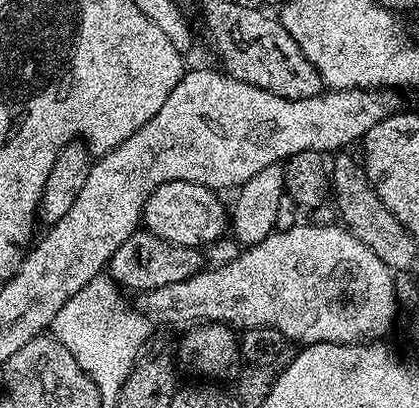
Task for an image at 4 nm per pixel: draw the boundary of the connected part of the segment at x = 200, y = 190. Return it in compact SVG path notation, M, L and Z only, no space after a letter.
M173 181L164 183L152 191L152 195L146 200L146 206L142 212L141 224L151 233L155 233L160 239L168 243L201 246L201 241L214 241L222 232L228 229L228 209L222 206L222 201L215 190L204 187L200 183L188 183L187 181Z

